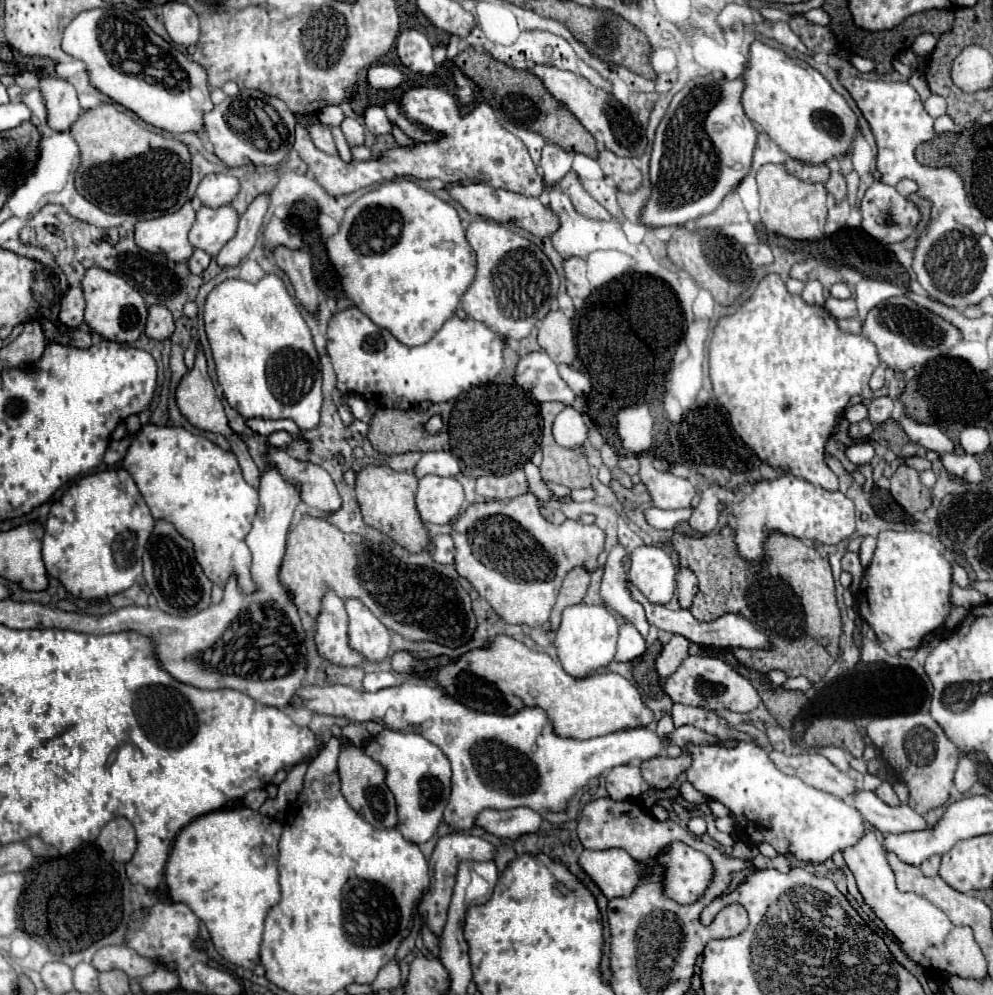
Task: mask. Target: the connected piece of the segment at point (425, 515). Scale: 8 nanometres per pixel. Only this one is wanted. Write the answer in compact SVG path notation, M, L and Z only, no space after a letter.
M422 476L416 492L416 508L422 522L448 524L462 508L464 490L456 478L442 476Z

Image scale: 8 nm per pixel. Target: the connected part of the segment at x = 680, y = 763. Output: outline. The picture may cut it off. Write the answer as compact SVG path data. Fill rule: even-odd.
M682 752L676 758L670 756L656 756L650 760L644 760L640 764L644 780L654 788L668 788L676 782L676 778L690 766L692 758L688 752Z

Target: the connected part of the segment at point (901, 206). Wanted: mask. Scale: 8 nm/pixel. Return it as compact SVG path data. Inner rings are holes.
M874 182L866 190L866 194L862 198L862 204L860 204L860 210L862 210L864 232L870 234L872 238L876 238L882 244L902 242L904 238L908 238L914 232L914 228L920 220L918 208L912 202L908 202L904 196L900 196L894 186L888 186L888 184L882 184L882 182Z

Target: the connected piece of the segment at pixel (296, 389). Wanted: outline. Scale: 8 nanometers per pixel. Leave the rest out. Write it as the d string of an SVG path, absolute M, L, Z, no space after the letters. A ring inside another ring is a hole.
M266 274L256 284L240 278L218 284L206 298L204 324L218 382L236 412L244 418L290 418L300 430L320 422L324 402L320 358L310 328L280 276Z

